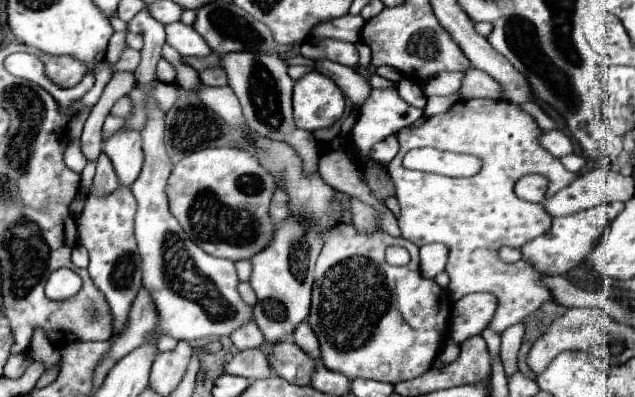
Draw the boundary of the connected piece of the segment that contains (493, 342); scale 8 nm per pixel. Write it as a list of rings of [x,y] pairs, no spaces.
[[[485,329],[481,335],[483,335],[483,339],[487,341],[489,353],[491,353],[491,355],[497,355],[497,353],[499,353],[499,345],[501,345],[501,339],[499,339],[499,335],[497,335],[497,333],[491,333],[489,329]]]

